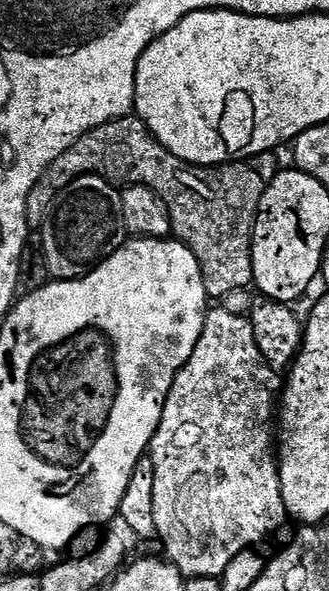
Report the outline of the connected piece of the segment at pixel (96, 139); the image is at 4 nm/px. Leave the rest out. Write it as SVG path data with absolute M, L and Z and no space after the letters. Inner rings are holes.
M135 116L119 118L83 134L73 146L66 148L66 152L62 152L62 156L58 156L58 160L54 160L54 164L50 164L50 168L46 168L46 172L40 177L38 184L34 184L26 200L29 227L43 226L44 217L52 209L52 203L60 192L65 190L71 182L87 174L104 178L117 188L145 186L161 198L170 212L175 241L188 246L190 252L194 252L194 260L198 260L198 268L202 268L209 299L224 298L235 290L244 290L247 286L253 285L252 225L256 222L256 209L262 200L266 184L261 176L258 176L258 173L243 161L226 162L223 166L189 166L187 162L171 154L149 132L147 124L141 118Z

